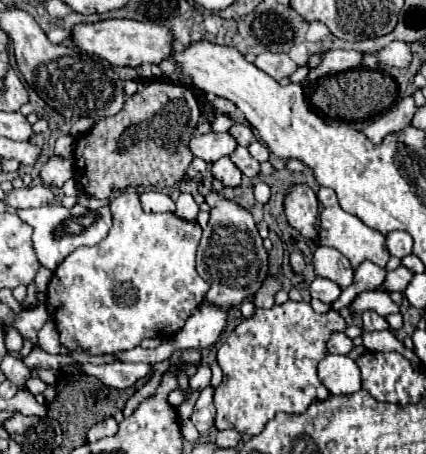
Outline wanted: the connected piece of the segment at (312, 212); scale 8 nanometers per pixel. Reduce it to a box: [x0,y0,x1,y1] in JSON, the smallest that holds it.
[286,185,318,239]

